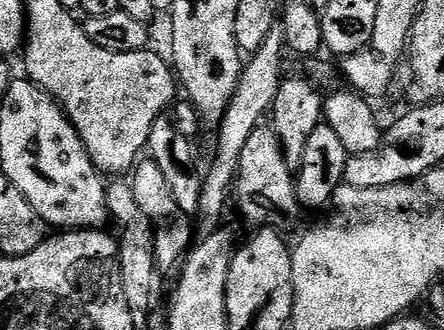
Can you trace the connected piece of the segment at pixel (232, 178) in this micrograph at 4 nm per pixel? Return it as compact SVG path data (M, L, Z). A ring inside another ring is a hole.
M280 26L273 27L267 35L267 41L257 51L248 56L247 62L242 66L241 79L237 82L235 93L225 110L225 116L221 118L217 131L217 152L213 155L213 164L209 171L204 172L201 180L201 196L199 197L199 209L196 218L201 219L199 231L202 236L210 235L217 230L225 218L225 206L230 206L231 196L235 191L237 174L239 173L239 157L243 157L243 148L255 128L262 126L261 119L273 110L273 102L279 93L279 85L283 78L281 72L281 54L286 54L285 34Z

